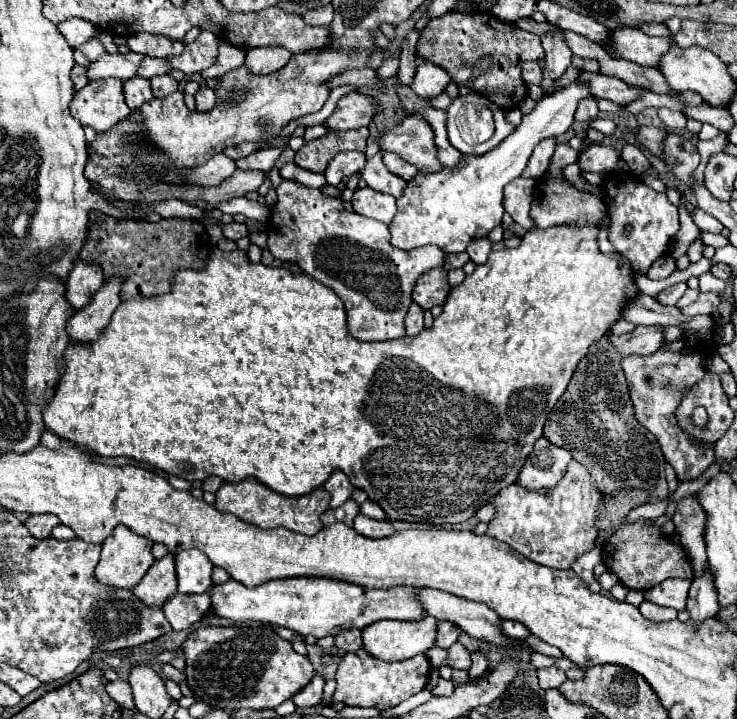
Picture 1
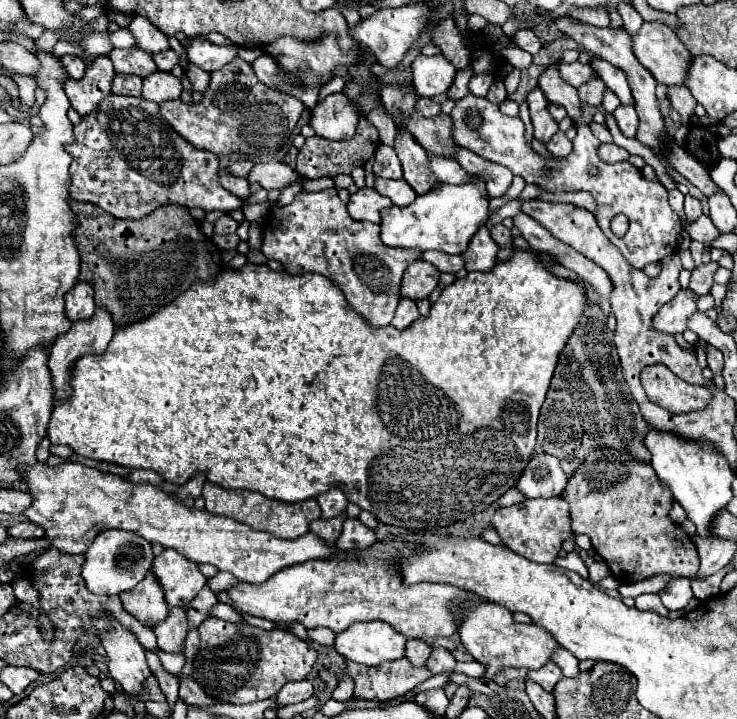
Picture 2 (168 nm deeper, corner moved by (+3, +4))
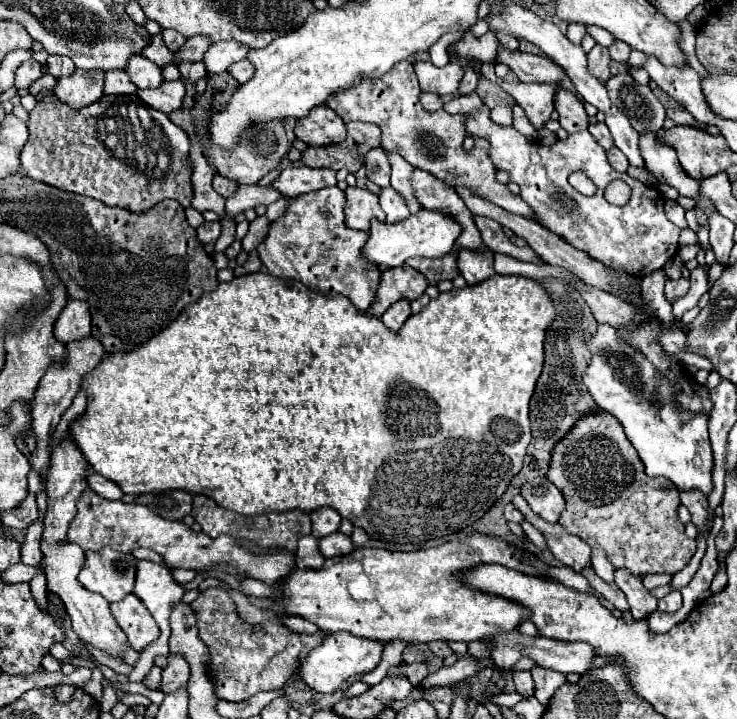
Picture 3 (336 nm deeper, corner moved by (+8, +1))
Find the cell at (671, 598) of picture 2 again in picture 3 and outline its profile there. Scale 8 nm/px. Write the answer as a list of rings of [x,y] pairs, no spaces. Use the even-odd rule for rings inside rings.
[[[670,591],[664,599],[658,601],[658,609],[664,613],[676,613],[682,607],[682,595],[680,591]]]

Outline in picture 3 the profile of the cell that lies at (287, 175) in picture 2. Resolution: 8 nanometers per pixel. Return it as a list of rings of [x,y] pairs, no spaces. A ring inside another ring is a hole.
[[[288,167],[272,183],[286,197],[296,197],[302,193],[318,191],[336,185],[336,171],[332,169],[312,169],[312,167]]]

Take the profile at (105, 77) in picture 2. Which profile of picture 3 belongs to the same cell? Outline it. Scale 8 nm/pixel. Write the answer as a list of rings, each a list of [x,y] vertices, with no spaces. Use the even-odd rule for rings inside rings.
[[[76,69],[70,77],[60,77],[54,87],[54,95],[72,109],[82,109],[96,103],[102,97],[104,71],[80,71]]]

